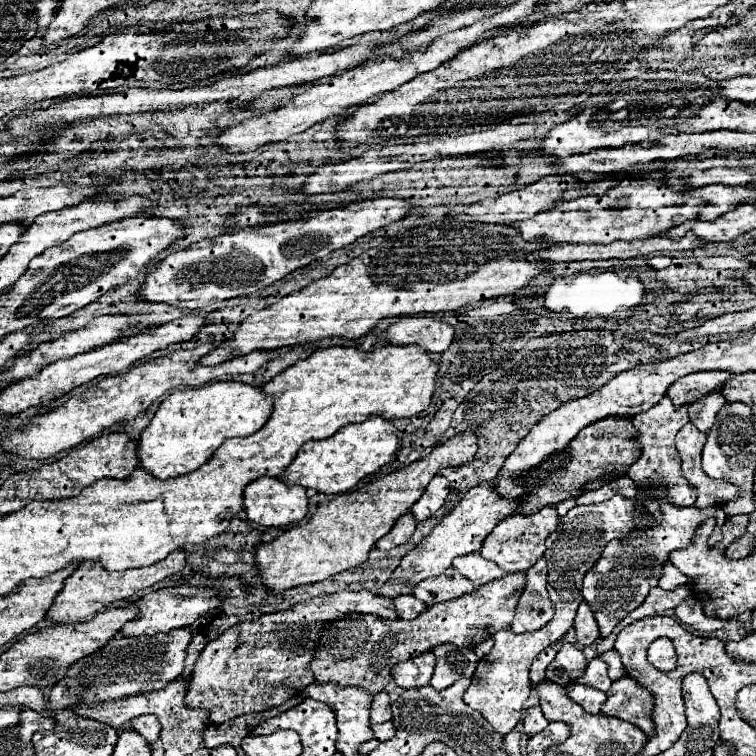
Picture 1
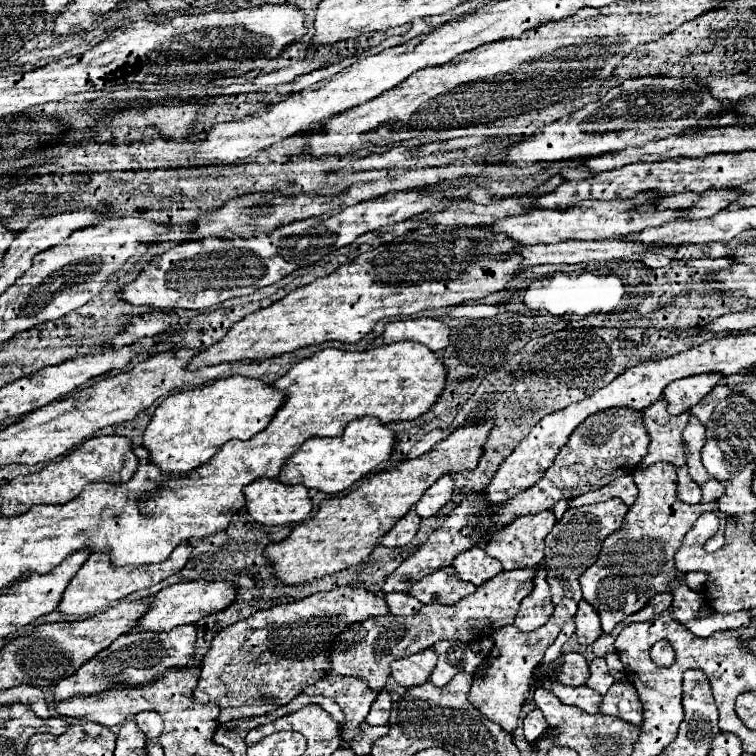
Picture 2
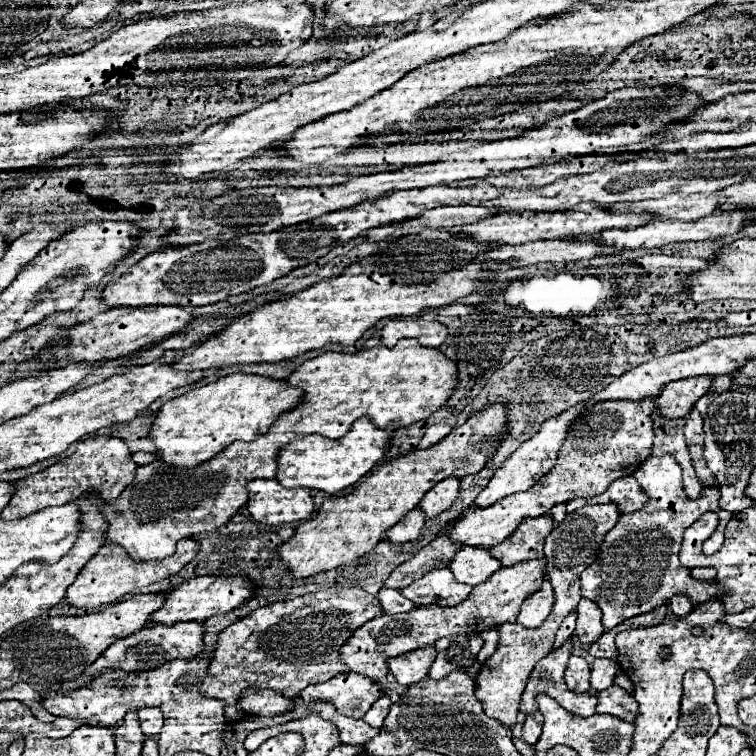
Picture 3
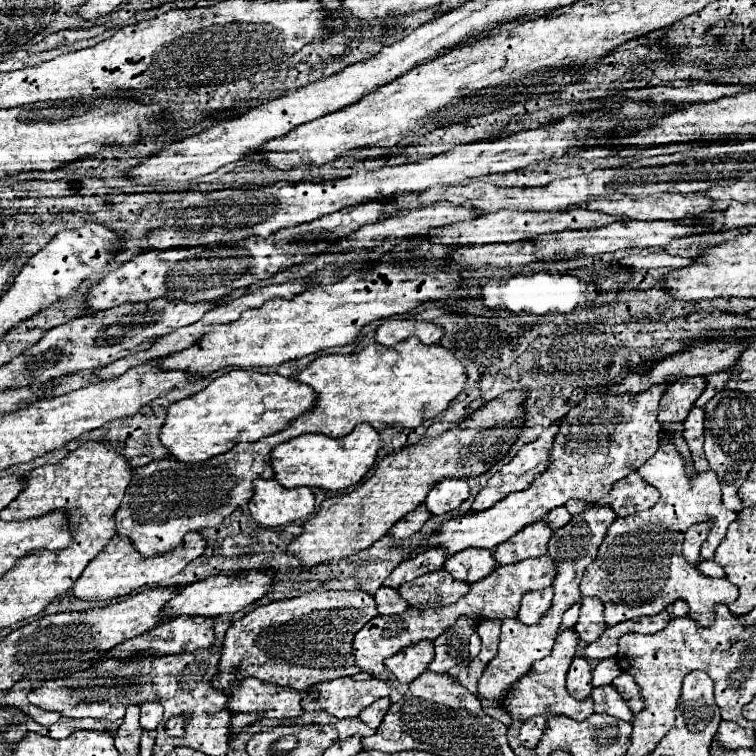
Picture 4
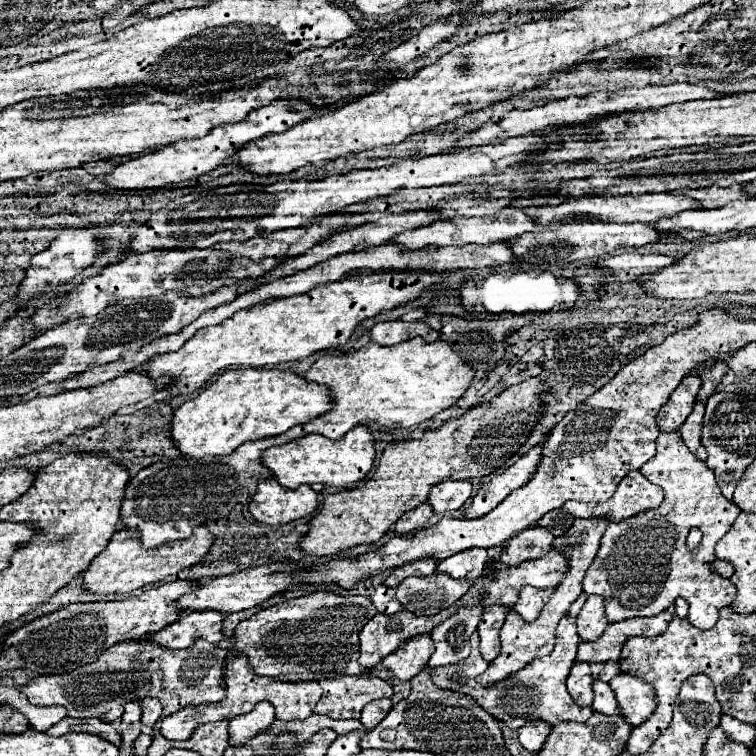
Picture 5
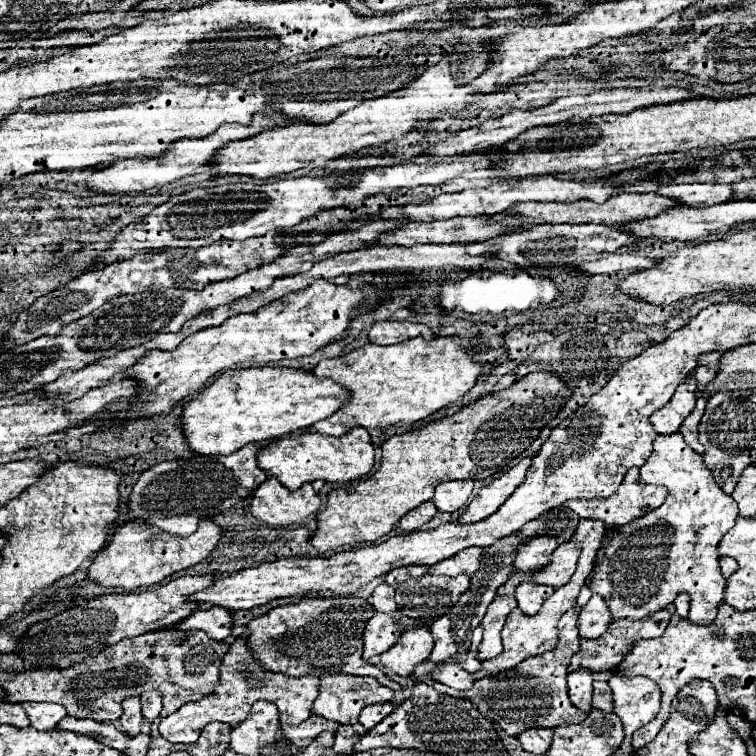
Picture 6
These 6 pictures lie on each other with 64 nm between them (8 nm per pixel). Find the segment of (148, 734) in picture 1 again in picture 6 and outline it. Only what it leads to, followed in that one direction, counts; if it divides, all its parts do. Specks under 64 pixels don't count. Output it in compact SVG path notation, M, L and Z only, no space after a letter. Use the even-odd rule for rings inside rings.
M160 690L152 692L142 692L142 714L148 722L154 722L160 716L162 710L162 696Z

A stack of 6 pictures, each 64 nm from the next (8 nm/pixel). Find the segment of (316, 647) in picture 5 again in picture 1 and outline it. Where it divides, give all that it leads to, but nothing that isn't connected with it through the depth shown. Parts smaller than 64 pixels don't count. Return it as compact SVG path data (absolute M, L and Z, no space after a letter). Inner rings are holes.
M340 590L308 598L288 610L270 612L256 620L244 620L230 626L200 652L190 678L186 704L190 708L210 710L210 724L222 724L236 716L264 712L284 704L314 682L310 662L320 630L352 614L374 614L388 620L398 618L390 598L366 590Z

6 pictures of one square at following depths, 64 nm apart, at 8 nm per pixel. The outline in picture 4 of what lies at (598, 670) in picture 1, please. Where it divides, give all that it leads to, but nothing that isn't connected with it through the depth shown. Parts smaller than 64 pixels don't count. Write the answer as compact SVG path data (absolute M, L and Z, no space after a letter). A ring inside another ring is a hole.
M608 658L608 660L602 660L596 670L592 672L592 684L594 686L604 686L604 684L612 684L612 680L616 676L620 676L622 670L618 666L618 660L616 658Z

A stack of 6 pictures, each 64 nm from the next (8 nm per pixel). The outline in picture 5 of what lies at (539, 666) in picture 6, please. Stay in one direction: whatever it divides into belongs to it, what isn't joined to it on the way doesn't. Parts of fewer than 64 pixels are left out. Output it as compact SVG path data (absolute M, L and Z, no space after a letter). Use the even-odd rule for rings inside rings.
M564 616L558 624L558 636L556 636L556 646L554 652L550 656L532 660L532 664L528 664L528 668L520 668L520 672L516 672L516 676L508 676L508 680L500 680L500 684L490 684L490 686L482 686L476 682L476 676L480 674L480 652L478 652L478 634L472 634L472 652L466 660L462 660L458 666L450 666L450 668L442 668L442 674L452 676L454 670L468 670L468 684L458 684L458 692L466 694L470 698L474 698L490 716L494 716L498 722L506 724L512 730L522 728L528 722L534 720L544 720L548 724L558 724L564 720L572 720L572 722L586 722L592 716L592 708L580 708L574 704L574 700L570 698L568 690L566 690L566 676L574 664L576 658L576 650L580 644L578 632L576 632L576 618L572 616Z

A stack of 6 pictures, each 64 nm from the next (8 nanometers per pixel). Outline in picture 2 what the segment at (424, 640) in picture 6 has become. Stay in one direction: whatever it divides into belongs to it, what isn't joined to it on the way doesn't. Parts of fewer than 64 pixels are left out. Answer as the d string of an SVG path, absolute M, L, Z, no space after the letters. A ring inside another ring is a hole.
M428 648L424 652L412 654L408 658L394 660L390 664L390 670L392 670L392 678L400 686L410 688L410 686L424 684L430 678L430 672L432 672L434 664L436 664L436 654L434 654L432 648Z

